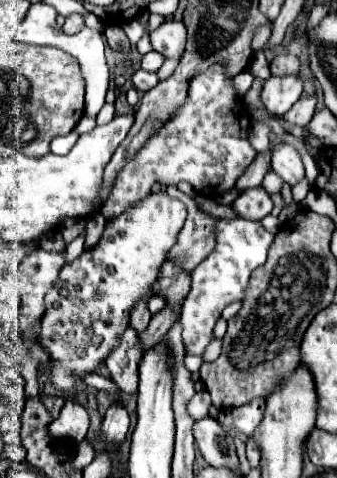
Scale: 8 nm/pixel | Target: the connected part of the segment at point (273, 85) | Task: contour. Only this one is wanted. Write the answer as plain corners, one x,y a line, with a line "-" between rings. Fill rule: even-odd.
289,75
289,77
269,77
263,83
261,101
265,103
265,109
271,115
285,115
291,105
301,97
303,93
303,77
301,75

